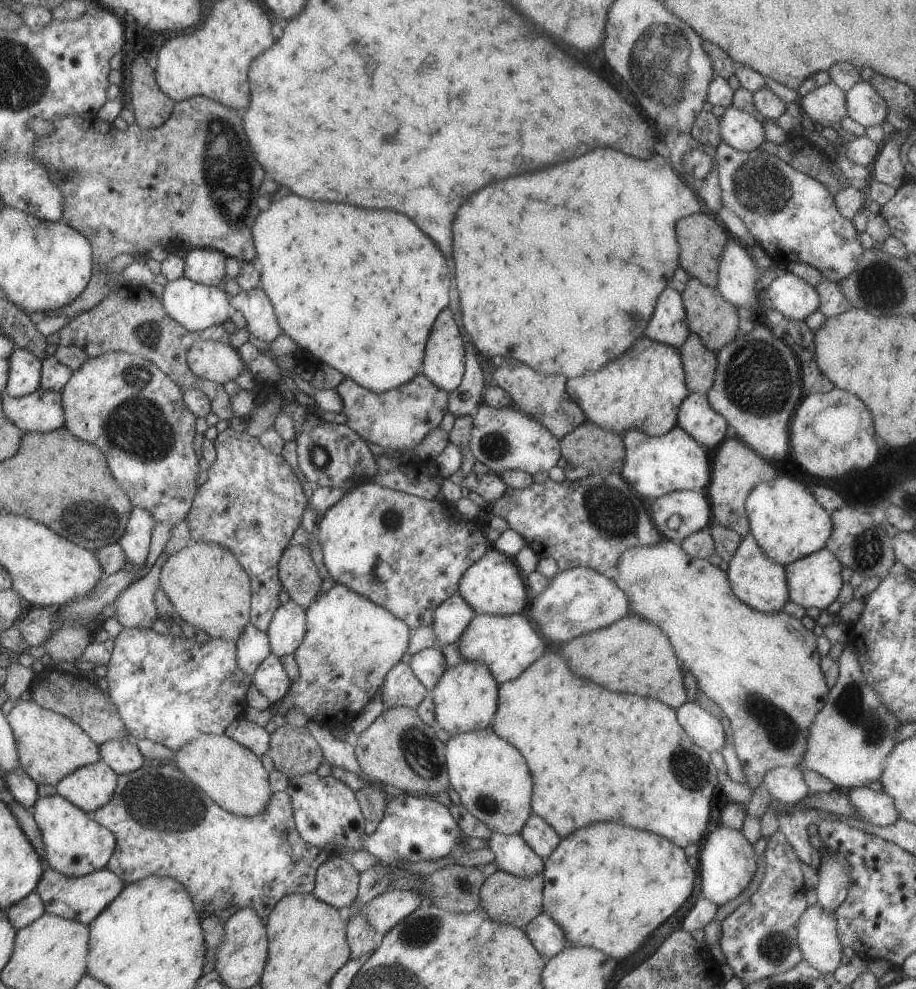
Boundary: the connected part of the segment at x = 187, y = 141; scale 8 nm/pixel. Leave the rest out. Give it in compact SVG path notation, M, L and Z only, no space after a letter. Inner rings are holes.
M190 97L175 103L172 116L156 129L144 129L135 122L126 130L117 130L113 123L104 121L93 112L83 112L60 117L53 124L53 132L48 136L37 137L33 143L33 158L47 169L50 181L60 190L64 198L62 221L83 233L91 243L94 264L106 265L120 254L148 257L156 246L164 250L175 251L178 247L185 250L208 248L219 251L226 257L234 257L240 262L255 263L257 256L253 242L253 227L260 210L256 206L256 196L260 196L260 184L264 180L264 168L258 164L254 152L250 152L249 142L244 138L243 118L241 112L224 106L208 97Z

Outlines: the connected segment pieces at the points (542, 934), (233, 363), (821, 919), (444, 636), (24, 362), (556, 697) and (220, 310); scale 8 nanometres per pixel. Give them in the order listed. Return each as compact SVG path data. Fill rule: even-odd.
M544 912L536 916L524 932L534 944L534 948L546 959L556 956L568 945L564 930Z
M200 338L190 348L187 360L196 376L222 385L235 381L247 367L237 348Z
M814 904L804 910L796 924L798 936L798 948L802 952L802 960L806 961L812 968L822 973L834 973L836 968L842 965L842 944L836 930L836 915L832 912L824 912L820 904Z
M459 593L450 596L434 612L433 630L438 644L448 646L459 642L475 616L474 608Z
M16 347L10 356L10 372L6 393L12 398L30 395L41 388L42 361L32 352Z
M549 650L542 654L538 660L532 662L516 680L510 680L499 685L498 707L491 727L495 734L510 742L512 746L516 746L522 752L522 756L526 758L526 762L532 770L532 778L534 778L531 797L532 813L540 816L560 836L560 839L572 834L576 828L588 826L592 822L628 824L632 828L648 830L652 834L664 836L664 838L668 838L670 842L674 842L676 846L680 846L682 849L692 843L700 845L707 834L706 828L708 828L710 816L712 816L712 798L714 798L714 790L719 784L717 780L718 771L712 763L711 754L695 744L684 731L684 728L678 724L676 710L662 704L662 702L658 702L658 700L640 698L640 696L632 696L632 694L608 692L608 690L600 688L598 684L594 684L590 680L574 676L570 672L570 668L566 666L566 660L560 654L554 654Z
M187 277L169 281L162 294L163 309L176 323L182 324L186 330L200 333L210 326L220 326L228 320L230 296L218 287L205 286Z

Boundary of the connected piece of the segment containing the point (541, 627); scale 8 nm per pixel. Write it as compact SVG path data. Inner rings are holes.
M580 566L562 571L552 579L548 588L530 602L525 614L553 648L556 644L563 646L578 636L605 628L629 616L629 612L628 596L613 579L602 576L592 568Z

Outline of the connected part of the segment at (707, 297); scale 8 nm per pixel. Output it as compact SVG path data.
M692 277L681 296L687 313L688 327L691 333L695 333L702 340L707 350L718 353L737 338L740 333L738 309L721 296L718 288L705 286Z

